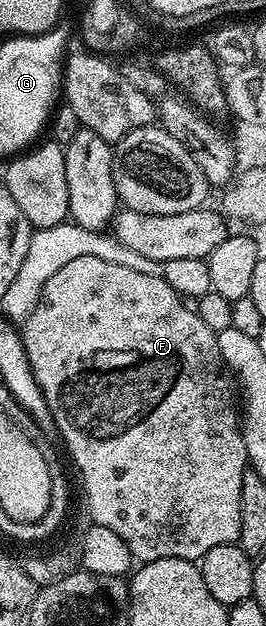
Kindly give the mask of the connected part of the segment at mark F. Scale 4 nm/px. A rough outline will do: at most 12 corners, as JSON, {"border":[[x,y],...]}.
{"border":[[76,257],[20,334],[94,523],[139,564],[238,542],[217,334]]}

